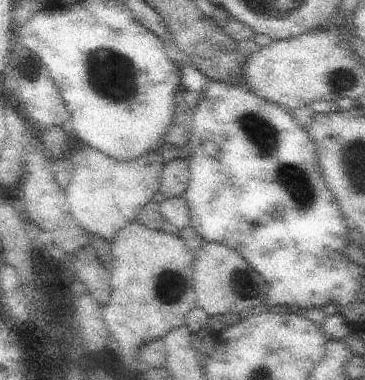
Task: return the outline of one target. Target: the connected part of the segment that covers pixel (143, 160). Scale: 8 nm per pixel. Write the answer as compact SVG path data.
M74 140L70 151L73 160L72 180L65 192L67 204L71 206L71 214L77 218L77 222L85 226L85 230L91 230L107 242L113 242L119 230L132 224L149 202L158 199L161 174L165 167L162 145L159 144L155 152L143 154L137 160L115 162L115 158L101 154L93 146Z

